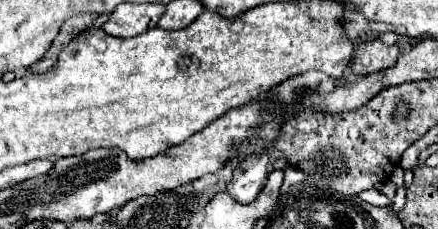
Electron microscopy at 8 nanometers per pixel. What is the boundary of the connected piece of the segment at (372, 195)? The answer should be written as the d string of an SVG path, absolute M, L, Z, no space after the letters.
M372 188L361 192L358 195L363 201L370 203L376 207L384 207L390 204L390 200L381 192L379 193L376 189Z

